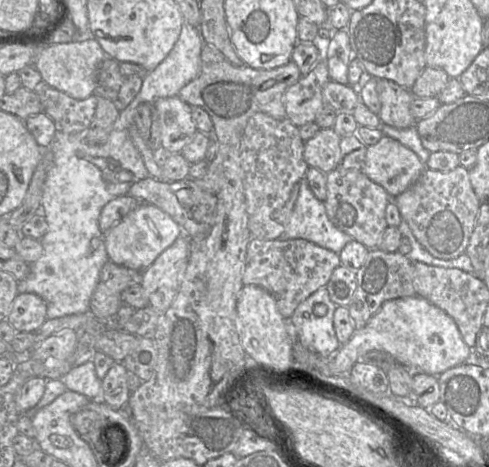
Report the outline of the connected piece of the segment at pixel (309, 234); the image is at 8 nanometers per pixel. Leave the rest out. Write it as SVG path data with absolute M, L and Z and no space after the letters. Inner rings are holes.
M303 177L299 182L297 201L285 224L285 231L278 239L304 239L339 255L345 245L354 239L329 220L324 202L315 197L307 179Z

